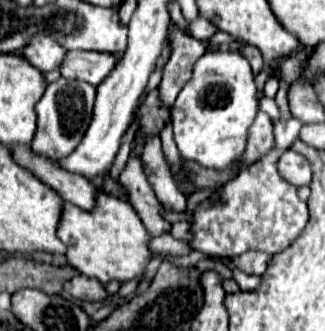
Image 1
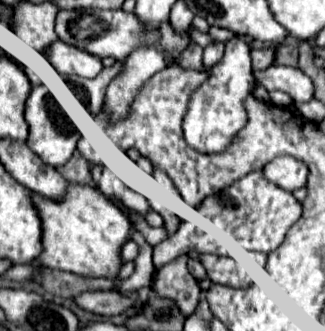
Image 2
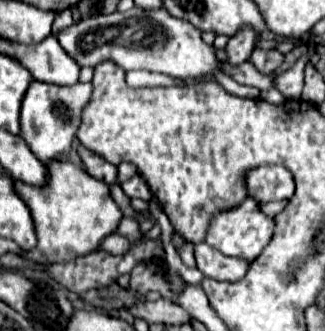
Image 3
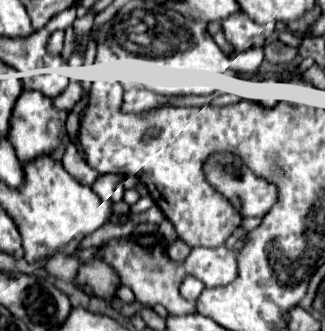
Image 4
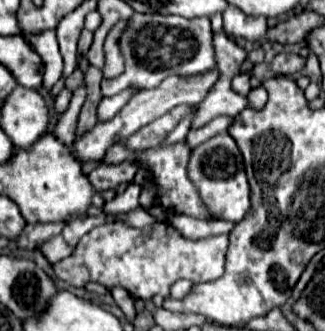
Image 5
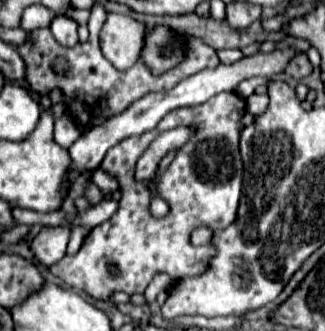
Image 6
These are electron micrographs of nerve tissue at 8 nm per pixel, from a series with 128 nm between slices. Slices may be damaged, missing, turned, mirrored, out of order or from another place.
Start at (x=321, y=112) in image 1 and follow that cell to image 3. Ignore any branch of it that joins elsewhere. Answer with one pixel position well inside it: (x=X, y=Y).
(x=142, y=39)

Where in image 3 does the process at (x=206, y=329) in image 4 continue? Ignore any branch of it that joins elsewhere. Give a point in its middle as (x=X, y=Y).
(x=162, y=312)

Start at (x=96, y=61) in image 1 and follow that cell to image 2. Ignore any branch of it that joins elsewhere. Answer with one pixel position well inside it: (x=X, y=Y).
(x=68, y=60)

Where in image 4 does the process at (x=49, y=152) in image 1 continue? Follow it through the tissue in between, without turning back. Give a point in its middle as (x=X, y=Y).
(x=37, y=127)

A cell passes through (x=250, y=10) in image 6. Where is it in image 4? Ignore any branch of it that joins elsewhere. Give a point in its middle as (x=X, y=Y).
(x=244, y=36)

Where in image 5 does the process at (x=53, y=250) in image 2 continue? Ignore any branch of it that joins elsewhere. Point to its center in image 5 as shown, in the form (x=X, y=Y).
(x=46, y=183)

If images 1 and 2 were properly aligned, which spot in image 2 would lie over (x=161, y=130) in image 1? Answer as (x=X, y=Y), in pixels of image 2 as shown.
(x=166, y=125)

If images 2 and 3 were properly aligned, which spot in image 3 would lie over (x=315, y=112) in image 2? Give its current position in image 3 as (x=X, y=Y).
(x=313, y=115)

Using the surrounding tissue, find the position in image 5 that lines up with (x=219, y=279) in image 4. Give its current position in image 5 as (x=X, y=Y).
(x=215, y=274)

